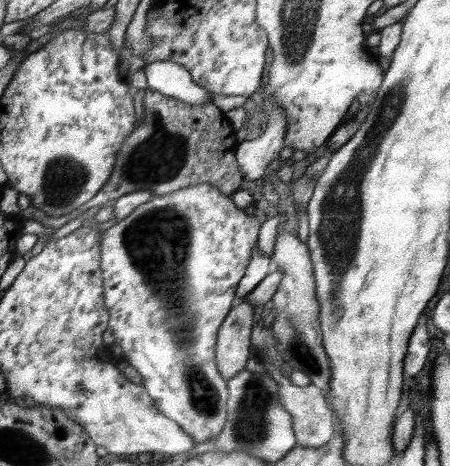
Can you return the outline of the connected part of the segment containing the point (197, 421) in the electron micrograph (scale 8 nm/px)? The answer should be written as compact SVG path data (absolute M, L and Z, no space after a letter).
M195 184L187 186L171 192L166 196L152 196L152 198L137 206L132 214L129 214L124 220L117 222L111 228L107 228L101 233L101 241L99 241L100 250L100 266L103 278L103 306L109 312L108 330L115 336L115 344L121 346L121 358L128 361L143 378L141 384L147 394L153 398L153 402L157 410L174 420L185 432L189 433L196 443L202 443L213 439L217 434L223 431L225 419L227 419L227 399L228 386L227 381L219 374L216 362L216 344L217 334L221 324L231 310L233 298L236 296L236 288L238 287L241 277L245 274L245 270L255 254L252 248L257 244L257 236L260 229L260 220L251 218L244 210L235 206L231 196L220 193L220 190L211 184Z

